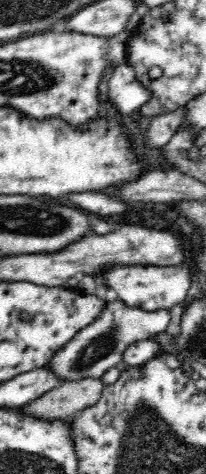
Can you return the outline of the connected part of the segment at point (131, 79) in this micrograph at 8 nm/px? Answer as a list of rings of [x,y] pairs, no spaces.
[[[129,63],[117,66],[108,80],[108,96],[121,114],[130,114],[146,106],[151,92],[136,78]]]

